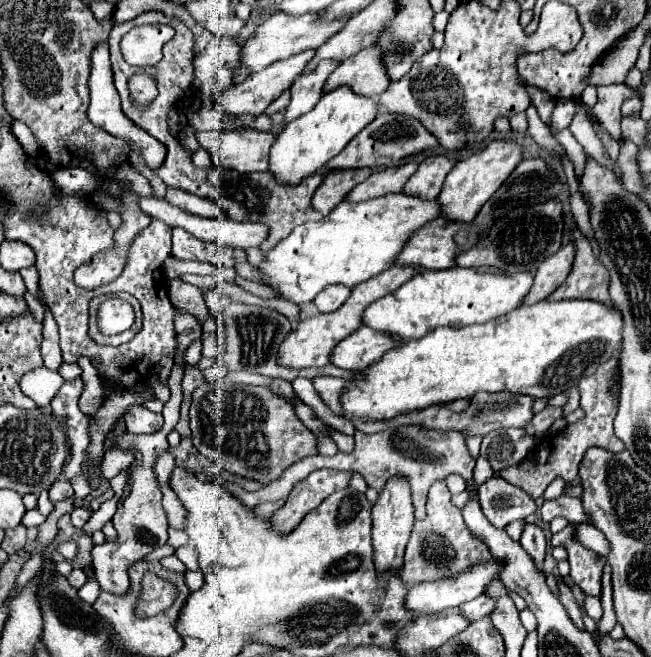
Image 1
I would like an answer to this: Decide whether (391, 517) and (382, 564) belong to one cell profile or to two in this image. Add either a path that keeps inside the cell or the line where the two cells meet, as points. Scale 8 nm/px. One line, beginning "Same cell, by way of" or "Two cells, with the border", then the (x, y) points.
Same cell, by way of (388, 541)

